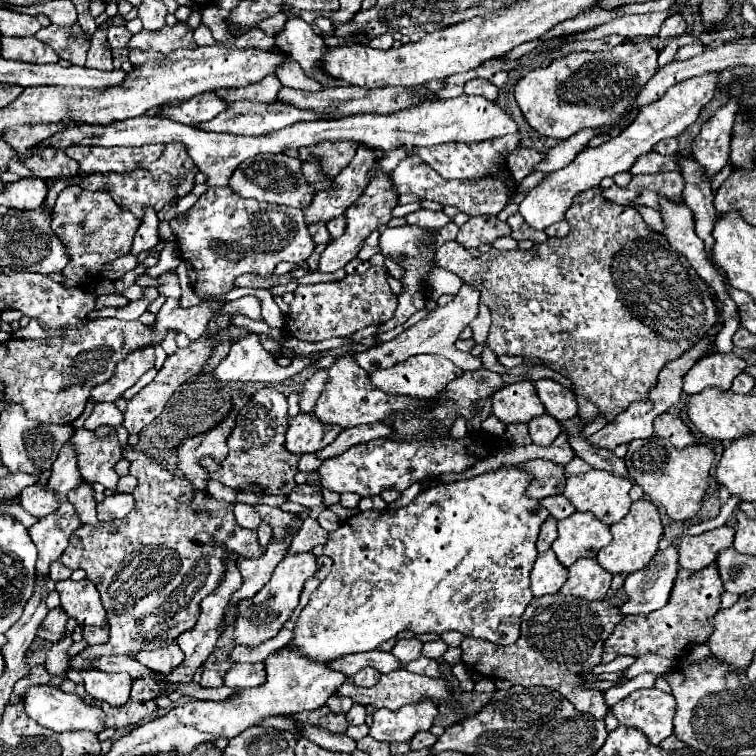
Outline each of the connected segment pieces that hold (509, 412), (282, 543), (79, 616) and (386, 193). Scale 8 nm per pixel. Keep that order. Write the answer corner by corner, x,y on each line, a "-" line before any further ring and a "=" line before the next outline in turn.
530,380
508,384
492,398
492,414
508,424
530,422
542,412
544,406
534,390
534,382
=
290,538
286,540
278,540
278,542
270,542
268,550
260,556
260,558
254,558
254,560
242,560
240,562
240,572
242,572
242,578
244,578
244,584
242,588
232,596
230,600
230,608
226,612
226,624
232,624
234,622
234,606
244,600
244,598
250,598
254,596
260,588
264,588
264,584
270,580
276,564
284,558
286,550
290,548
=
62,580
56,584
56,590
60,592
60,606
70,618
76,618
78,624
90,624
100,628
108,626
100,594
90,580
=
378,174
376,178
372,178
372,182
364,190
362,198
358,198
358,202
350,210
346,210
346,230
340,238
334,238
326,244
316,272
336,272
336,270
344,268
360,252
366,236
372,230
376,230
380,224
388,224
388,220
392,218
390,212
396,206
396,200
398,200
398,196
390,188
392,188
392,182
390,182
388,174

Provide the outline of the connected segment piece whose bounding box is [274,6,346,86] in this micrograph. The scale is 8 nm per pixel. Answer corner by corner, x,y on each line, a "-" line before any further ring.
286,6
286,10
282,10
282,12
286,14
286,24
282,26
282,30
278,30
274,34
276,48
288,52
302,66
302,70
308,76
322,82
324,86
346,86
346,82
328,78
318,70
318,64
322,60
326,46
324,46
322,38
318,34
314,34
310,24
304,22
302,18
296,18
290,12
290,6

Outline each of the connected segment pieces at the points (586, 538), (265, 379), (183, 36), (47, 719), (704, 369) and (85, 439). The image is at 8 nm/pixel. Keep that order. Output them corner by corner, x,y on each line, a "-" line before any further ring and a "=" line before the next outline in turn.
574,512
570,518
558,522
558,538
552,544
552,550
558,556
558,562
562,566
572,566
578,558
596,558
600,548
604,548
612,540
610,528
602,524
594,514
590,512
=
250,332
246,338
240,338
232,344
228,356
218,364
216,378
222,382
256,382
256,384
274,384
282,382
296,372
300,372
308,362
308,358
296,358
294,364
282,368
276,364
276,358
262,348
260,336
=
178,22
176,26
164,26
162,30
150,32
150,30
140,30
134,34
128,42
128,52
138,48
138,50
158,50
160,54
172,54
174,50
180,48
194,48
192,32
188,30
186,22
=
30,686
26,690
26,694
22,696
22,700
26,702
26,712
30,718
34,718
38,724
52,728
54,732
74,732
74,730
88,730
94,734
100,734
104,730
104,722
106,722
106,714
96,708
96,706
88,706
82,702
80,696
74,694
66,694
56,686
=
708,354
700,358
684,376
684,392
698,394
704,388
730,390
732,380
746,368
746,362
734,354
=
78,428
72,436
72,442
78,450
78,470
84,482
100,482
106,486
106,490
116,490
118,474
114,466
122,458
122,448
118,444
116,430
100,438
92,430

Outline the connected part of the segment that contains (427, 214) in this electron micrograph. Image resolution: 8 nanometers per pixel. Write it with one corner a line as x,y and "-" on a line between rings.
420,208
412,214
408,214
406,222
414,224
414,226
420,226
420,228
442,228
444,224
450,222
450,218
444,212
434,212
434,210

